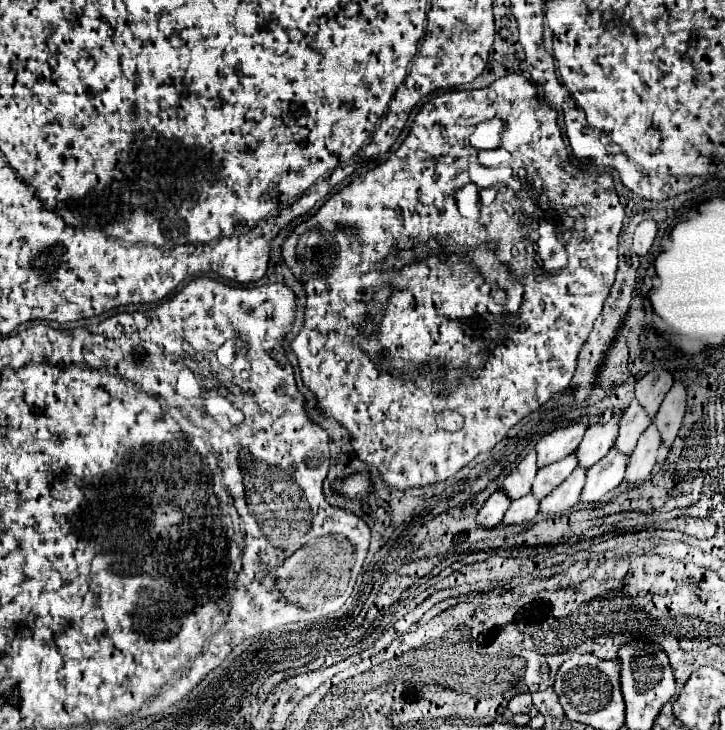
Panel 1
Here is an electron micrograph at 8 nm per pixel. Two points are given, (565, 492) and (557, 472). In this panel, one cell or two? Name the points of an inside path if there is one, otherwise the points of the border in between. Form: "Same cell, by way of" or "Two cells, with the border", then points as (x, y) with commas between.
Two cells, with the border (540, 501), (545, 496), (551, 494), (559, 484), (562, 484), (578, 465)

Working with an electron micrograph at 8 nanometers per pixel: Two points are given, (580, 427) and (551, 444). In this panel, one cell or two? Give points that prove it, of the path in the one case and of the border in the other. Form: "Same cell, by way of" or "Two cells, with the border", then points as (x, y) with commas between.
Same cell, by way of (565, 438)

